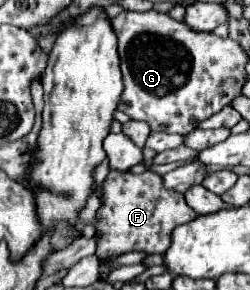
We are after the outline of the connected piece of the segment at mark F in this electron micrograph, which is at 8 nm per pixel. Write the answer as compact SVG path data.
M110 169L106 181L102 183L102 205L96 211L96 257L106 259L114 255L122 255L128 251L144 251L144 253L166 253L172 241L172 231L188 221L194 221L196 213L186 205L182 193L170 193L166 185L162 185L162 175L154 171L144 171L142 175L134 175L130 171Z

